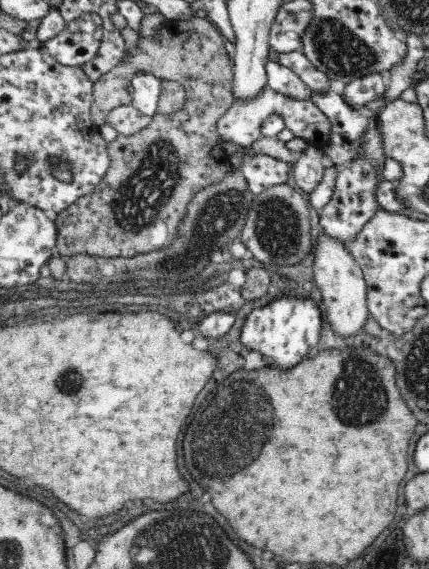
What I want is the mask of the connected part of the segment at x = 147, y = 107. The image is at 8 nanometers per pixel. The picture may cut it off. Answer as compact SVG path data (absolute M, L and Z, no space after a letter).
M138 72L130 84L132 106L145 115L156 117L161 88L161 79L151 74L139 74Z

